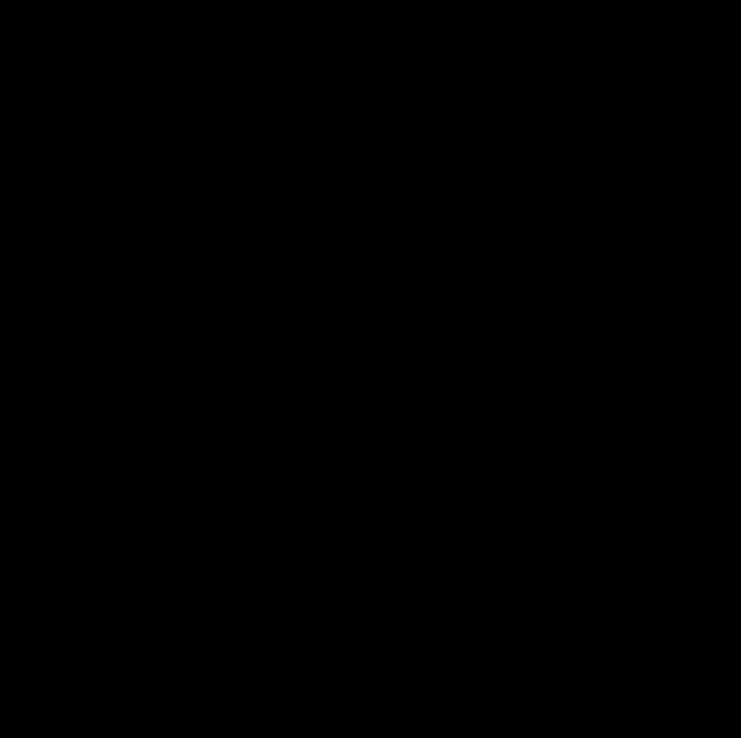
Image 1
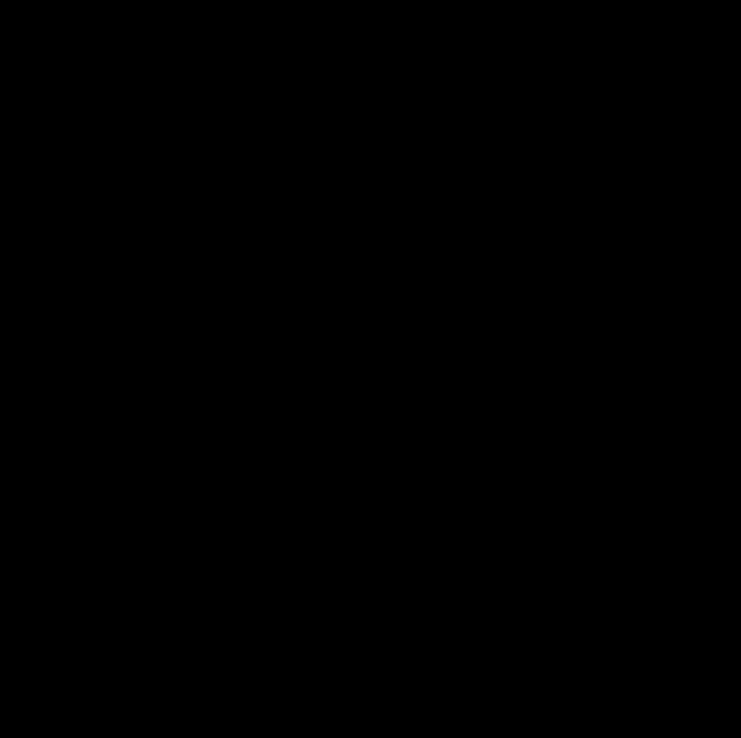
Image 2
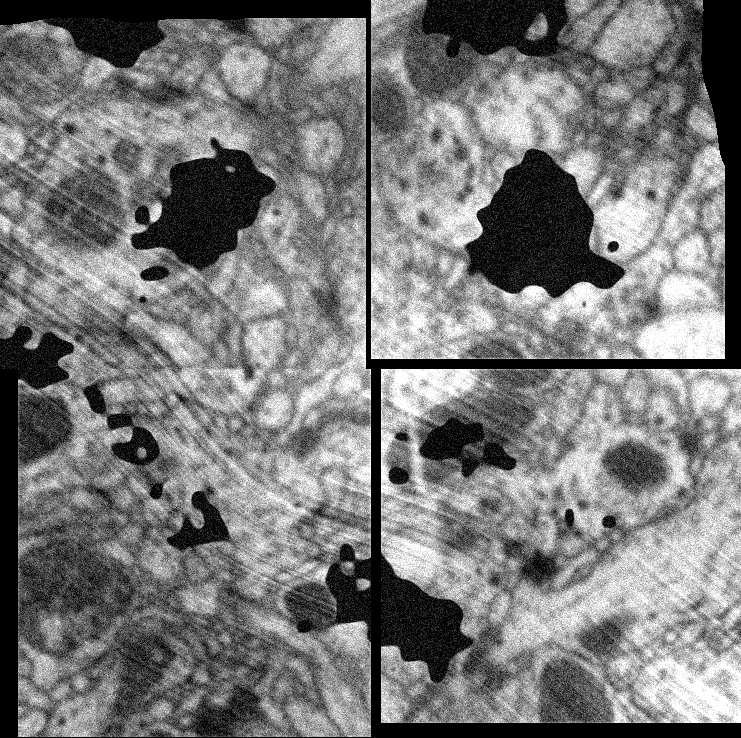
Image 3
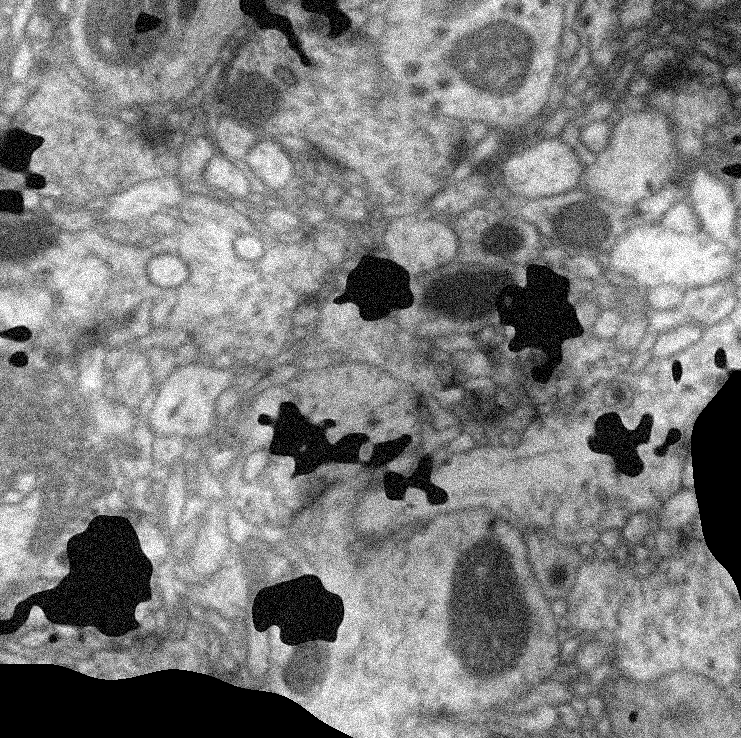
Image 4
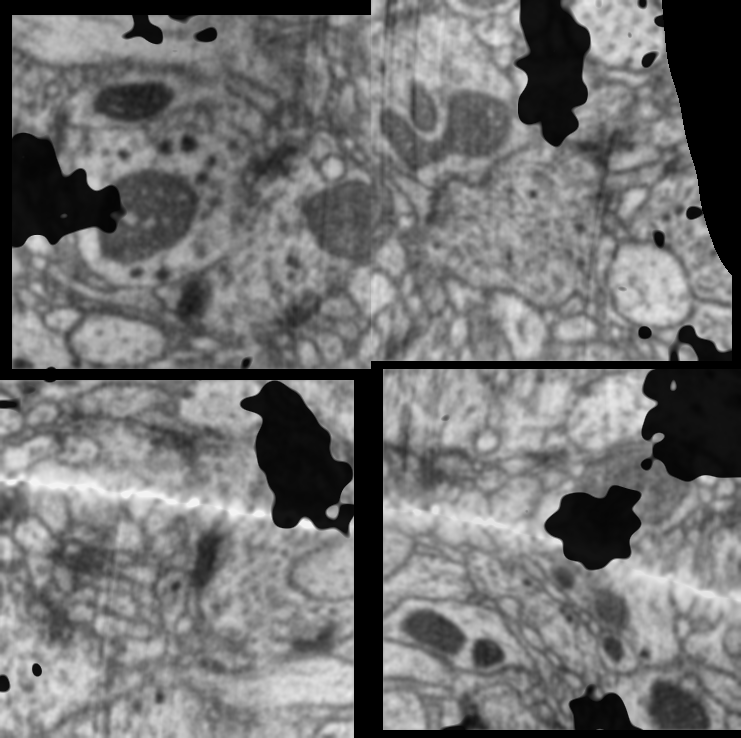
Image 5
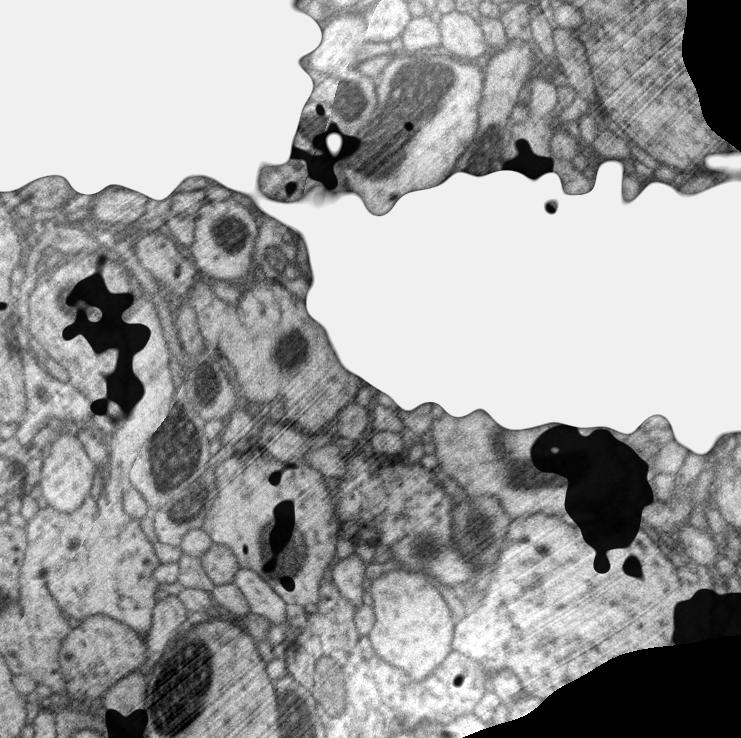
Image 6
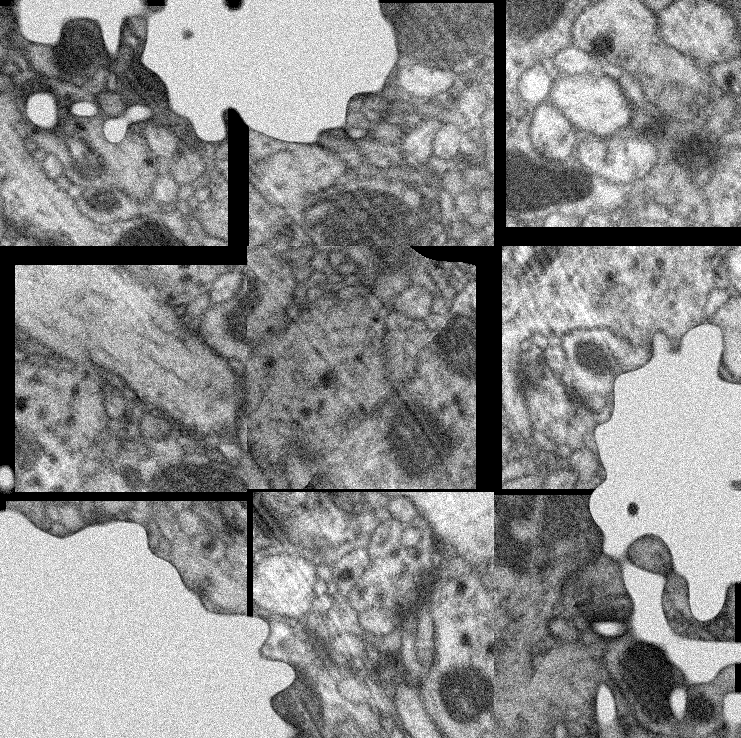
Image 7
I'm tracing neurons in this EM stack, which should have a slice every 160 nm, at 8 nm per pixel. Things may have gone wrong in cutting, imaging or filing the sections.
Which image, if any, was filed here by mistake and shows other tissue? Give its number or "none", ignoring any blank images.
6

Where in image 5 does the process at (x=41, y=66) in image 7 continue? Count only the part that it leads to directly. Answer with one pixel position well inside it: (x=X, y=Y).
(x=516, y=501)

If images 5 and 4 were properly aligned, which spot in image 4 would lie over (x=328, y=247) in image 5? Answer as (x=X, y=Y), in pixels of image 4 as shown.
(x=294, y=118)

